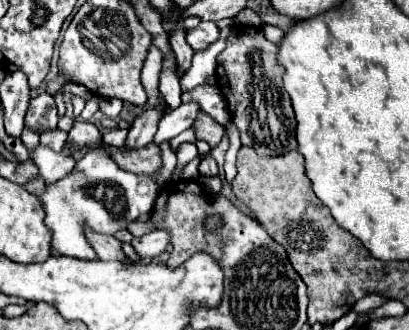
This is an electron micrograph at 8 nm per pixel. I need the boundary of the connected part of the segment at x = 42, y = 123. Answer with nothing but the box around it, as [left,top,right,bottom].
[25,93,57,133]

